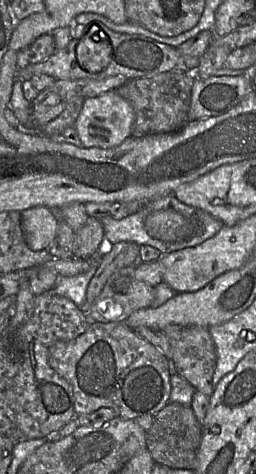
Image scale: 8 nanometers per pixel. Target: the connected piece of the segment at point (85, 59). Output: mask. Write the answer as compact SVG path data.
M98 26L88 27L76 46L76 60L87 72L99 73L111 61L112 45L108 39L101 39Z

